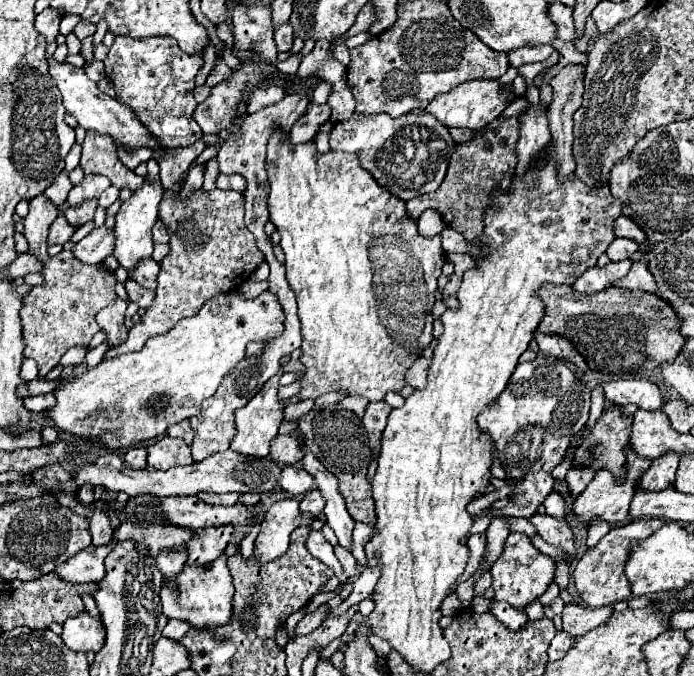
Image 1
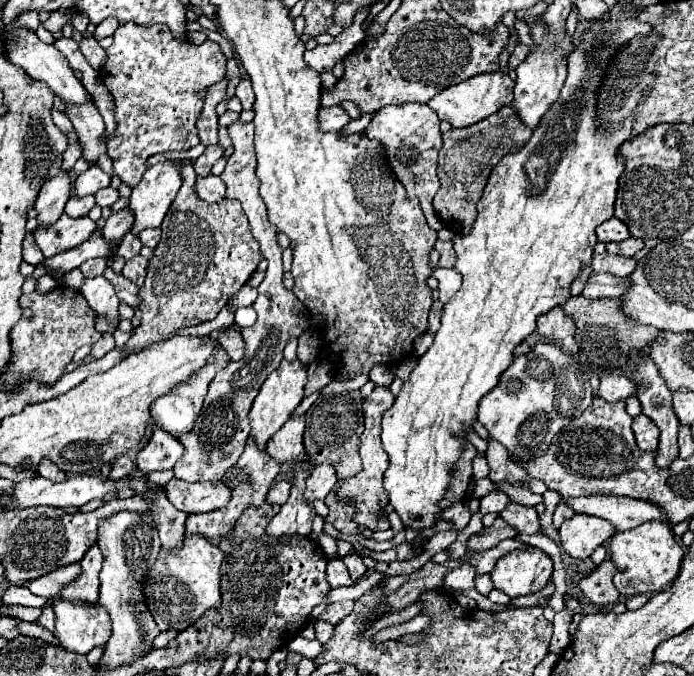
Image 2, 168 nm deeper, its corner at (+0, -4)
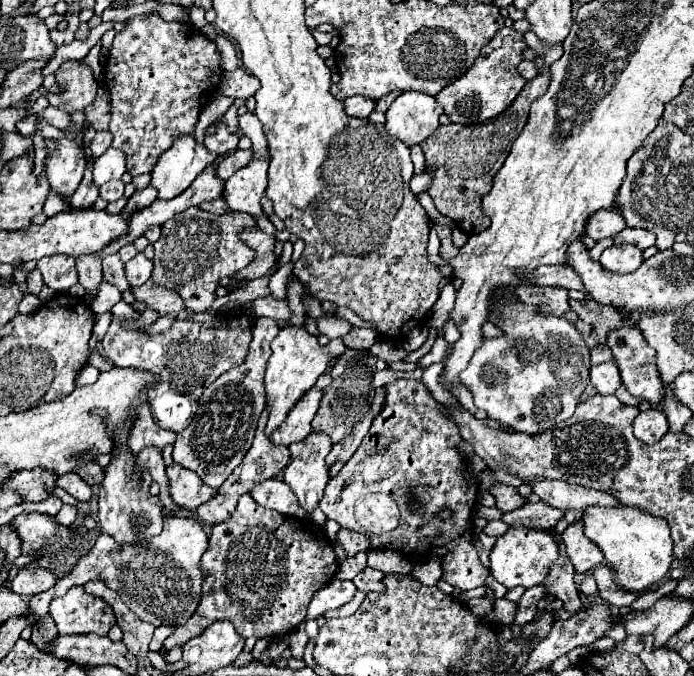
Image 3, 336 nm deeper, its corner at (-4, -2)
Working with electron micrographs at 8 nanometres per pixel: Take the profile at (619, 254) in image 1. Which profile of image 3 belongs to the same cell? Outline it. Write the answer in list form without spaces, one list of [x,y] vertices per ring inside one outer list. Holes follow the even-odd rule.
[[[622,229],[616,237],[614,237],[614,243],[616,245],[622,245],[622,243],[632,243],[640,249],[646,249],[646,247],[652,247],[656,241],[656,235],[652,231],[646,231],[646,229]]]

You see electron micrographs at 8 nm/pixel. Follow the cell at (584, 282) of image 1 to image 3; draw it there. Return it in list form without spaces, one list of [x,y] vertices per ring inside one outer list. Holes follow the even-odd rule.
[[[612,245],[604,249],[600,263],[604,269],[612,273],[632,273],[644,263],[644,257],[642,249],[634,245]]]

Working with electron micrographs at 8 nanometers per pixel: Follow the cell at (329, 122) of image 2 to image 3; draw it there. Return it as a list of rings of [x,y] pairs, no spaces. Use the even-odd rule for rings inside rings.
[[[362,95],[346,99],[344,105],[346,105],[346,113],[350,117],[368,117],[376,109],[376,101],[368,99],[368,97],[362,97]]]

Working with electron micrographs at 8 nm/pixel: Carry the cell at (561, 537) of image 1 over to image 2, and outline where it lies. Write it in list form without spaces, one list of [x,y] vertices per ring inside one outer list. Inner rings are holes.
[[[510,503],[500,517],[510,523],[520,535],[544,535],[540,527],[540,517],[534,507],[524,507],[518,503]]]

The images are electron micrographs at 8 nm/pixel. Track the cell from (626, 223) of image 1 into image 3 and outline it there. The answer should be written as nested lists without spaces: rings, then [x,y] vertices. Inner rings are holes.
[[[596,211],[588,217],[586,221],[586,235],[590,235],[592,239],[604,239],[604,237],[612,237],[616,233],[620,233],[622,229],[626,227],[626,223],[622,221],[622,215],[620,213],[614,213],[614,211]]]

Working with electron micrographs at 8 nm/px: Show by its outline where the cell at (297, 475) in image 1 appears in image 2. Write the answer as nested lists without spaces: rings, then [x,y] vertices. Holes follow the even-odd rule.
[[[276,481],[272,485],[272,489],[268,491],[268,497],[266,501],[268,503],[286,503],[286,499],[290,497],[290,489],[292,489],[292,483],[290,481]]]

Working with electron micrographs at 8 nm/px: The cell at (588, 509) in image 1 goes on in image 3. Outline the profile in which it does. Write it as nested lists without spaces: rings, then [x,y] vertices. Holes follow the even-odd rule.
[[[582,521],[570,525],[562,533],[562,539],[566,543],[566,549],[568,549],[568,555],[570,555],[570,561],[576,569],[576,573],[586,573],[592,567],[600,565],[600,561],[604,559],[602,551],[584,535]]]

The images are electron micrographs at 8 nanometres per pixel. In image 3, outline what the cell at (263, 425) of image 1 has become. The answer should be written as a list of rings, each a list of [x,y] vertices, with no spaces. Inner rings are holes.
[[[296,277],[290,279],[286,287],[286,303],[292,311],[292,317],[286,321],[286,327],[278,331],[278,335],[272,341],[272,355],[268,359],[268,369],[266,369],[266,403],[270,407],[270,419],[266,425],[266,435],[272,435],[272,431],[286,419],[286,413],[294,407],[294,403],[310,389],[314,387],[316,379],[326,371],[328,361],[334,357],[341,356],[346,349],[341,338],[332,339],[328,345],[320,347],[318,339],[310,335],[304,327],[304,321],[308,317],[304,297],[308,297],[310,291],[306,285],[302,285]]]

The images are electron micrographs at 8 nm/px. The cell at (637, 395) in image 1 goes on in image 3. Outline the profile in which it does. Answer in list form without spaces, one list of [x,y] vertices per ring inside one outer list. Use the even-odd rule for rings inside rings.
[[[614,361],[592,365],[588,379],[598,389],[600,395],[612,395],[622,385],[620,371],[618,371],[618,365]]]

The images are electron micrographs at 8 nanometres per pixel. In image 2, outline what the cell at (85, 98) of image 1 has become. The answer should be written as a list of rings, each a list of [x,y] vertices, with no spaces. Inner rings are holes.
[[[18,27],[18,31],[10,31],[10,35],[6,35],[6,49],[8,49],[8,59],[12,59],[14,65],[26,69],[30,77],[46,83],[52,89],[52,93],[58,95],[66,105],[84,105],[92,101],[92,95],[86,91],[82,81],[76,79],[66,57],[54,45],[42,43],[36,37],[36,33],[26,31],[26,27]]]

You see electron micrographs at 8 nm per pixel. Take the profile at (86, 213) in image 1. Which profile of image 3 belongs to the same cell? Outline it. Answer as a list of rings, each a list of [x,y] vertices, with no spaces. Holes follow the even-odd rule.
[[[90,157],[88,165],[86,165],[86,171],[84,171],[84,177],[82,177],[78,189],[74,191],[74,195],[70,197],[70,203],[72,203],[74,209],[92,207],[94,201],[96,201],[96,197],[98,197],[98,187],[92,181],[92,165],[94,165],[94,159]]]

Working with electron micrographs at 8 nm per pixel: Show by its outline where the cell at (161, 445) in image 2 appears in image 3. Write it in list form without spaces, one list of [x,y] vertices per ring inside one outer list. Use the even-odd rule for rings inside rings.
[[[142,403],[136,409],[136,417],[134,417],[134,425],[128,433],[128,447],[132,449],[132,453],[140,453],[144,447],[158,447],[162,449],[168,443],[176,441],[176,433],[174,431],[166,431],[160,429],[154,419],[152,413],[148,409],[148,403]]]

